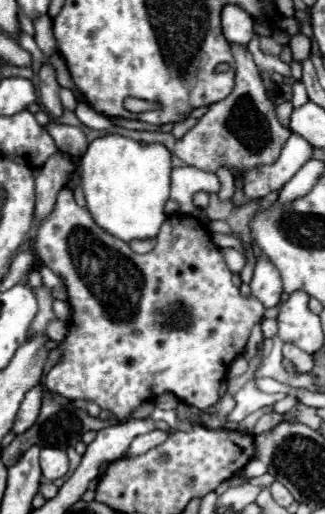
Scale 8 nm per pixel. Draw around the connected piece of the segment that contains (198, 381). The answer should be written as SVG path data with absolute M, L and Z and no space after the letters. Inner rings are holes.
M62 188L62 192L58 194L58 202L56 202L54 212L40 224L34 242L36 242L36 252L42 258L44 266L48 266L54 274L58 274L64 280L64 284L68 288L68 302L72 306L72 324L68 324L68 334L66 334L64 342L60 344L60 348L64 350L64 356L48 372L48 376L44 380L46 388L52 390L50 394L55 402L58 402L60 405L66 405L70 403L70 400L72 402L74 400L90 400L90 402L96 402L102 410L112 412L118 422L124 422L124 420L128 420L132 416L132 412L142 402L154 400L158 396L166 394L166 392L174 394L180 402L184 402L188 406L194 406L194 408L200 408L200 410L210 408L218 400L218 396L220 396L218 390L220 390L220 384L224 380L226 368L238 354L244 352L244 346L248 342L252 326L262 322L262 318L264 318L264 306L254 296L248 296L248 298L240 296L238 288L232 284L232 272L228 270L220 248L212 242L212 238L208 236L208 232L200 224L200 220L196 220L194 216L186 216L186 214L174 214L172 218L166 218L162 228L160 228L160 232L158 232L158 244L154 246L154 250L148 252L148 254L136 254L136 252L130 250L130 246L124 240L120 240L120 238L108 234L106 230L102 230L94 222L94 218L90 216L90 212L86 208L80 208L74 202L74 196L72 196L70 188Z

